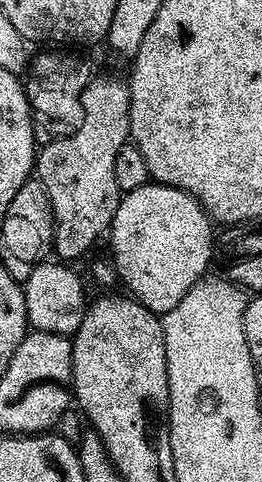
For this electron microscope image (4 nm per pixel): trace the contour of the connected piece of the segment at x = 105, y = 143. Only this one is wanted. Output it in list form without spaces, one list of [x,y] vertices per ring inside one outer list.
[[[94,75],[83,90],[83,126],[75,134],[67,138],[59,138],[55,142],[44,145],[38,151],[35,161],[35,176],[45,188],[49,205],[53,211],[52,251],[57,251],[56,259],[61,262],[77,262],[93,248],[97,239],[108,233],[111,222],[115,218],[115,210],[119,210],[122,193],[115,182],[115,157],[119,150],[130,143],[129,134],[129,85],[124,79],[116,80],[113,76]]]

